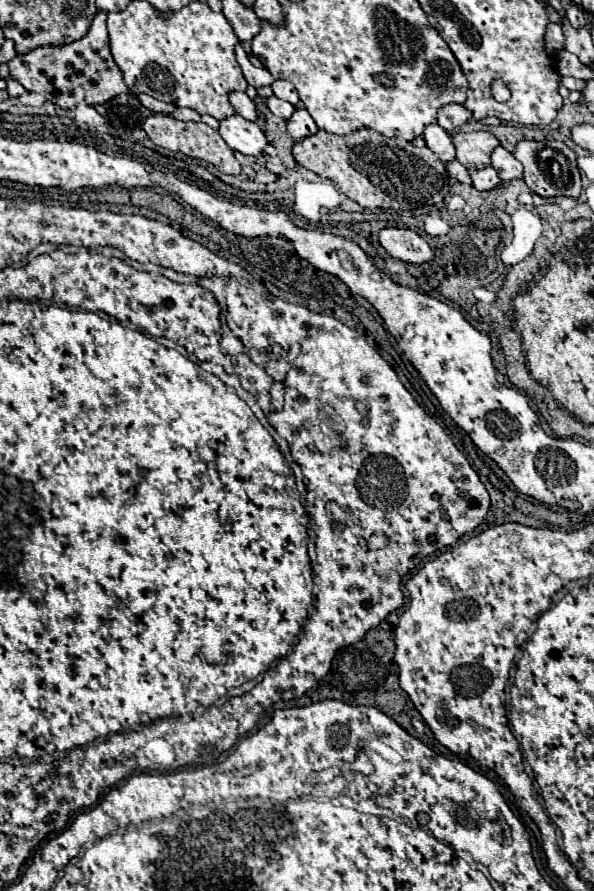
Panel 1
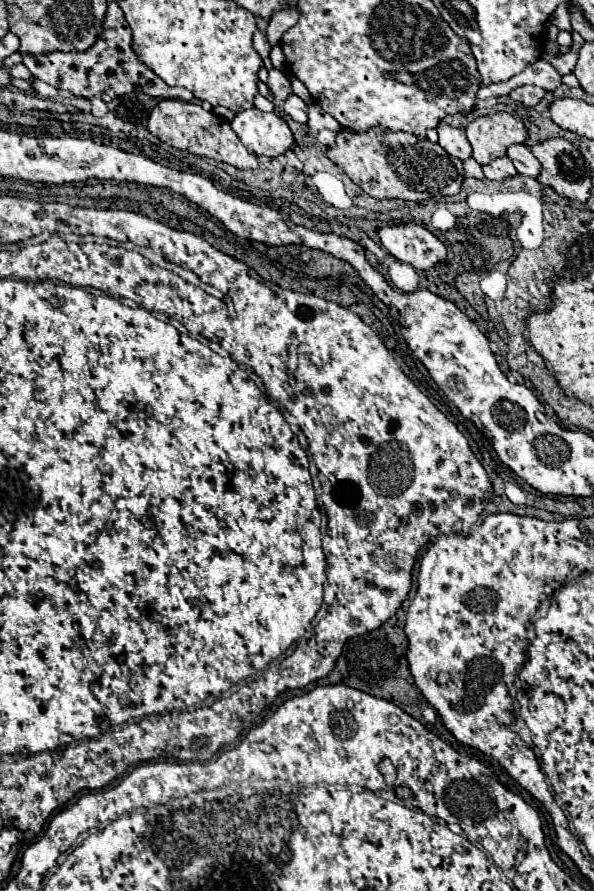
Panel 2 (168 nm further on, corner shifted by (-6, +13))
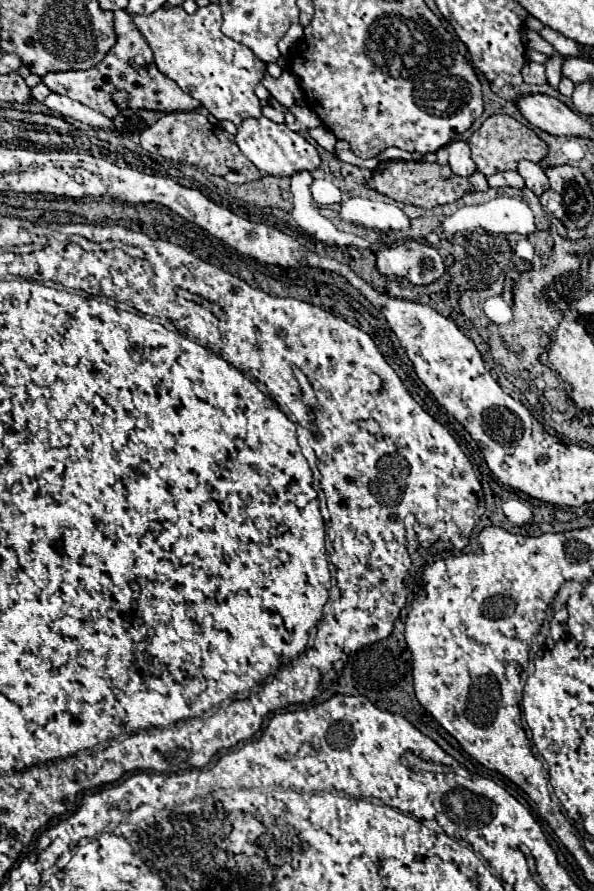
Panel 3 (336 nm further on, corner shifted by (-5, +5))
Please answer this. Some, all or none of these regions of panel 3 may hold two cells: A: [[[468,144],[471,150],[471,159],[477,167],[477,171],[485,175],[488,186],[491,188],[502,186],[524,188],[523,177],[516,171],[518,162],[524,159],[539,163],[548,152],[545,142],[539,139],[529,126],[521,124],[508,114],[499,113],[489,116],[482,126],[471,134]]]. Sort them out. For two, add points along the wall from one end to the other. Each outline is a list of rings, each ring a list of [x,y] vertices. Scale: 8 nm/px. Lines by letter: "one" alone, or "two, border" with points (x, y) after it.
A: two, border (515, 171), (510, 169), (495, 171), (486, 177)

